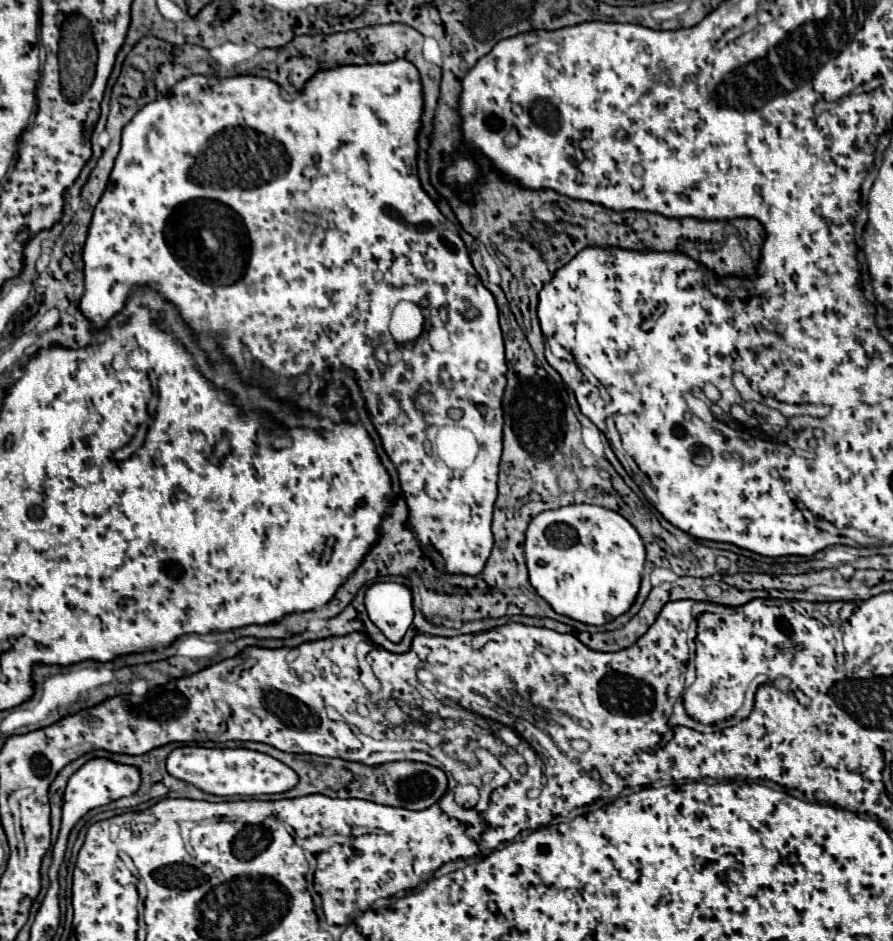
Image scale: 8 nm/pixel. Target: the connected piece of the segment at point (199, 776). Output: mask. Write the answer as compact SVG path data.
M177 747L167 757L167 771L197 789L231 797L231 795L273 795L293 789L299 779L297 773L285 763L249 749L205 749L205 747Z

